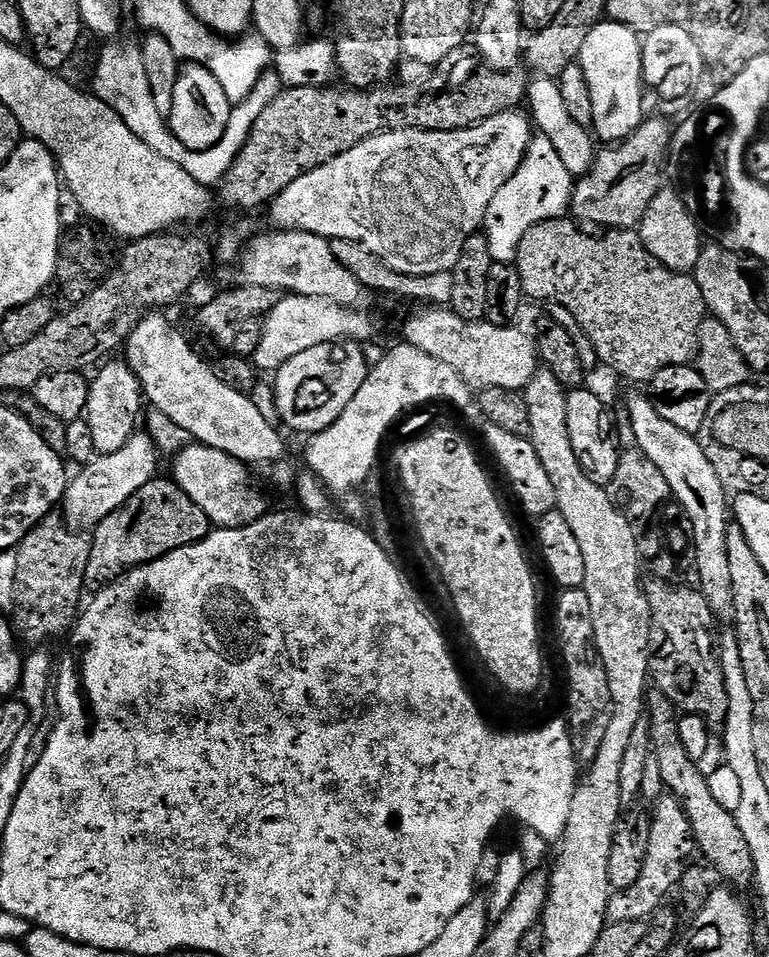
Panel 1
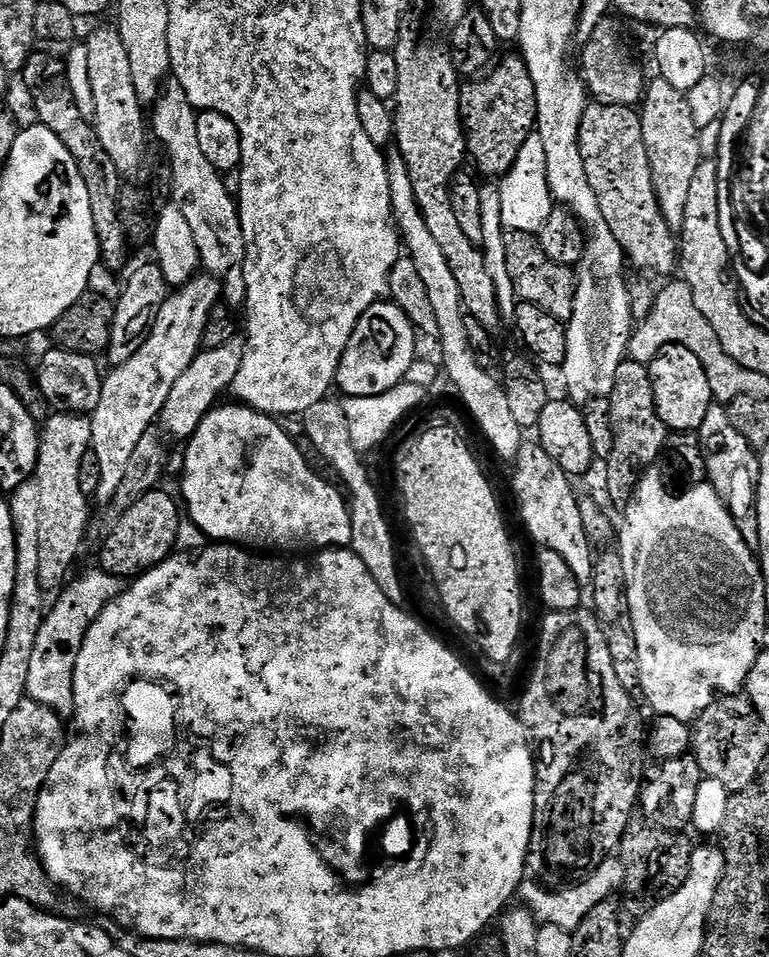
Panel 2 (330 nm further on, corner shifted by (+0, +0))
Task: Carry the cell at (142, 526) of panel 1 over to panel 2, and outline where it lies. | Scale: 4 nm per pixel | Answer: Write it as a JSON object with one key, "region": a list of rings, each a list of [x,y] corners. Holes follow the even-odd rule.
{"region":[[[163,490],[142,494],[142,498],[109,527],[112,529],[100,548],[99,567],[121,578],[135,578],[142,572],[149,572],[173,555],[181,519],[182,508],[177,497]]]}

